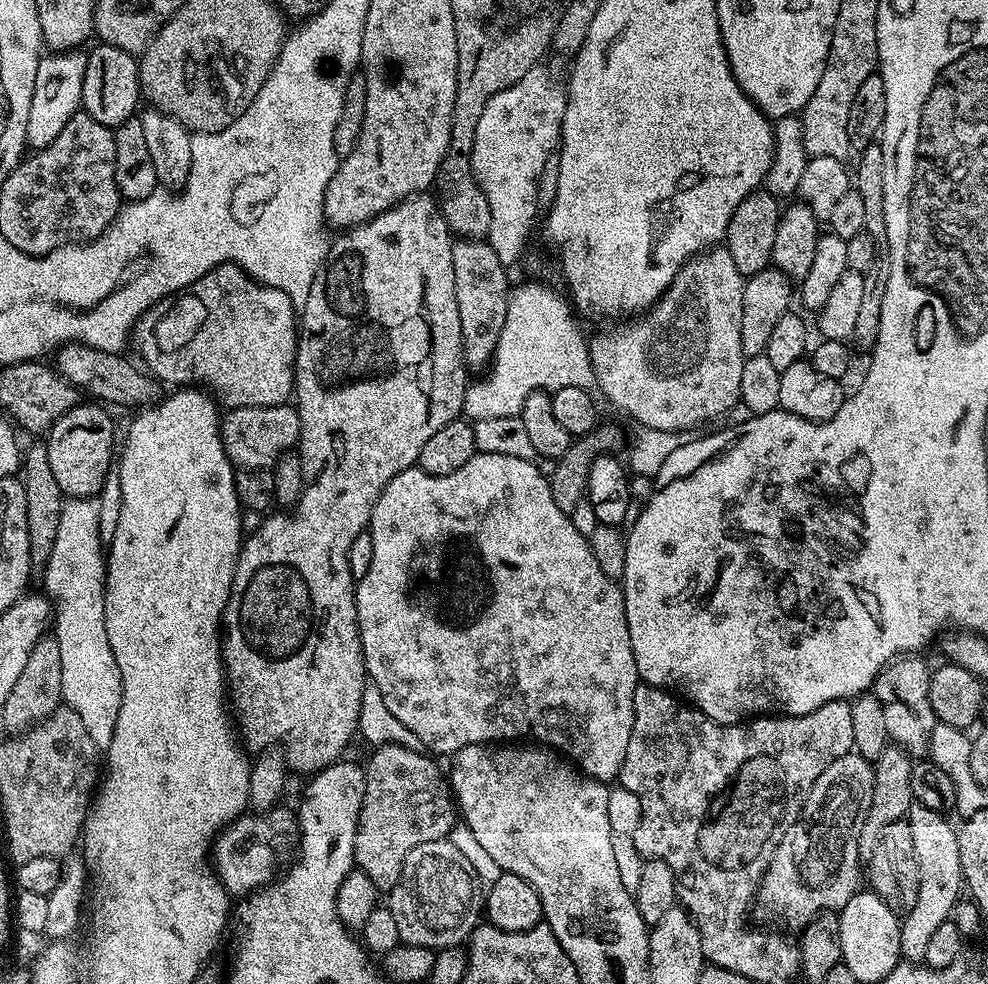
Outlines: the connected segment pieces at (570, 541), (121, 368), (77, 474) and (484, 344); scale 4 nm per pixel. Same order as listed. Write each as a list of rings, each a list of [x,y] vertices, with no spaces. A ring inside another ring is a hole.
[[[477,452],[454,474],[445,476],[431,476],[420,469],[419,466],[408,468],[405,472],[399,472],[396,477],[380,491],[376,505],[372,508],[370,521],[370,539],[372,541],[372,560],[368,564],[366,574],[355,585],[356,593],[356,625],[360,628],[360,650],[364,654],[364,671],[367,679],[376,685],[382,698],[386,702],[386,710],[406,726],[418,739],[421,745],[432,752],[449,752],[455,754],[471,744],[495,745],[497,742],[539,742],[557,753],[563,754],[575,767],[579,768],[585,776],[592,776],[601,782],[612,782],[620,775],[620,767],[626,758],[626,746],[630,746],[630,734],[634,726],[634,690],[638,683],[636,663],[634,662],[634,650],[630,646],[630,630],[626,626],[626,606],[624,605],[624,593],[621,585],[615,580],[608,580],[606,574],[598,567],[598,558],[594,558],[589,537],[578,534],[574,530],[571,515],[558,510],[554,502],[552,485],[549,477],[544,476],[532,465],[531,459],[522,456],[507,456],[506,454],[486,454]]]
[[[68,342],[56,356],[55,371],[77,390],[85,388],[93,392],[105,405],[112,404],[140,404],[145,405],[148,399],[155,394],[157,385],[153,379],[143,371],[139,372],[128,360],[123,360],[123,355],[114,352],[103,352],[97,348],[91,348],[85,344]]]
[[[77,402],[46,433],[50,470],[54,470],[61,492],[70,498],[95,497],[113,467],[112,420],[108,417],[109,409],[96,404]]]
[[[456,238],[452,241],[454,290],[458,302],[458,318],[462,322],[464,362],[469,366],[484,365],[491,359],[502,332],[508,309],[509,269],[498,258],[487,239]]]

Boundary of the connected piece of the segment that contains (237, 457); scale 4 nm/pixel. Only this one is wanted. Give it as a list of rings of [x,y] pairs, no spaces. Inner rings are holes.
[[[287,403],[267,405],[264,408],[236,406],[219,423],[220,436],[224,439],[224,451],[233,465],[241,469],[275,469],[300,443],[300,413]]]

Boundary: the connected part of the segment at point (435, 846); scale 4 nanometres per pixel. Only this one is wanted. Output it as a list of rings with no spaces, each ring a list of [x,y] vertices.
[[[448,838],[414,846],[402,866],[398,882],[390,889],[390,907],[405,945],[433,950],[463,945],[482,920],[486,888],[474,866]]]

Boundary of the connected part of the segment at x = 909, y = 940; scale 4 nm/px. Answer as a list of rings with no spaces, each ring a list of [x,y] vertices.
[[[910,804],[906,819],[910,826],[910,834],[914,838],[914,854],[918,858],[918,902],[914,902],[914,910],[903,917],[900,925],[900,954],[904,958],[923,958],[930,937],[942,922],[952,915],[953,909],[961,899],[962,873],[960,871],[960,855],[958,854],[957,829],[940,812],[927,808],[924,804]]]

